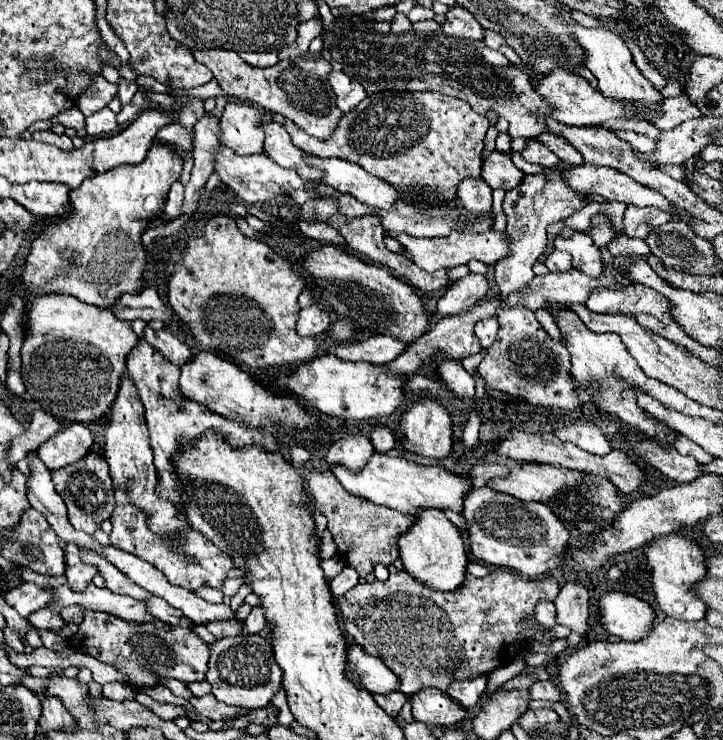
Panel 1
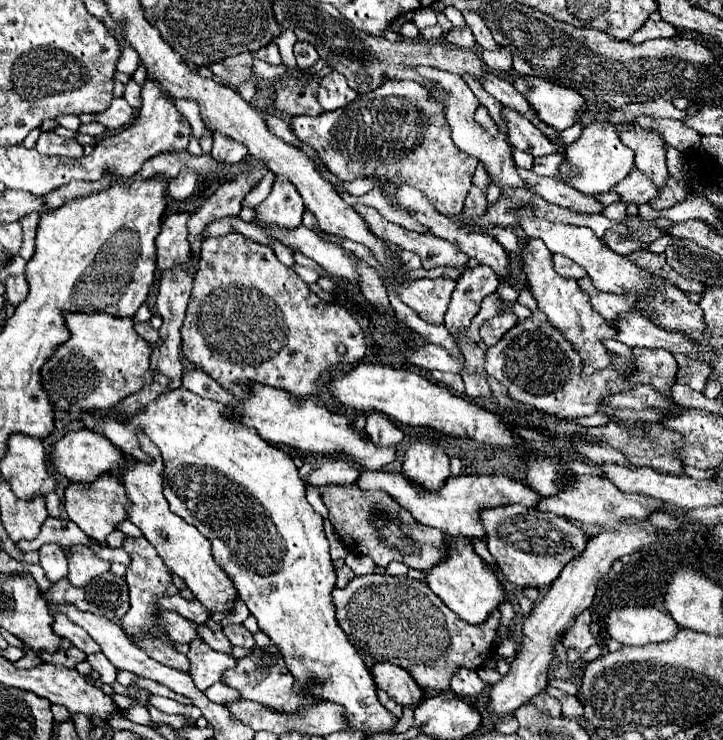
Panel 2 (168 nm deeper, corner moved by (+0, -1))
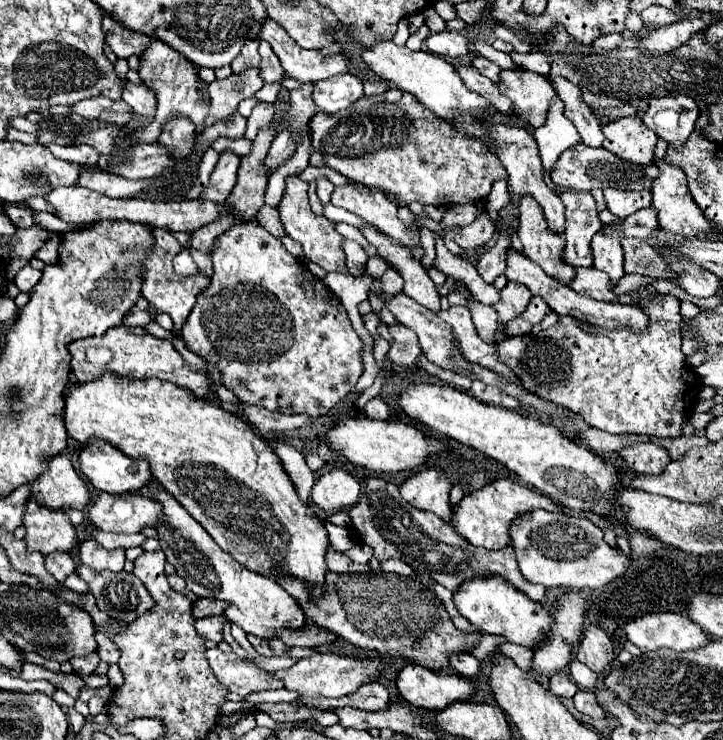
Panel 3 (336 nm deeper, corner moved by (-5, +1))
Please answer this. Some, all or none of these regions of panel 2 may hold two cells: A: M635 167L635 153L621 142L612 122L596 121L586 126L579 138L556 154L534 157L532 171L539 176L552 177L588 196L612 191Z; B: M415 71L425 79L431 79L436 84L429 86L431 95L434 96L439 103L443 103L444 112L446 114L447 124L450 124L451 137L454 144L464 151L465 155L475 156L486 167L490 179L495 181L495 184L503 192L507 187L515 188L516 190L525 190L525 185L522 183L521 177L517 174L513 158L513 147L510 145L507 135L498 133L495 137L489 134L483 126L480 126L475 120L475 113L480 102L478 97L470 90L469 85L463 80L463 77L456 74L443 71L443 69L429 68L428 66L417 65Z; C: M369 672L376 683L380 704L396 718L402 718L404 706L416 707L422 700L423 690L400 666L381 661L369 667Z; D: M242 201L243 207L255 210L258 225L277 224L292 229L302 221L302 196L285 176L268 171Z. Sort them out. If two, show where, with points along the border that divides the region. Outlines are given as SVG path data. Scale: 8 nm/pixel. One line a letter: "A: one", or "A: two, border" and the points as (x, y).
A: two, border (563, 150), (563, 159), (556, 170), (557, 178)
B: one
C: two, border (377, 689), (381, 689), (403, 706)
D: two, border (276, 176), (266, 197), (253, 208)

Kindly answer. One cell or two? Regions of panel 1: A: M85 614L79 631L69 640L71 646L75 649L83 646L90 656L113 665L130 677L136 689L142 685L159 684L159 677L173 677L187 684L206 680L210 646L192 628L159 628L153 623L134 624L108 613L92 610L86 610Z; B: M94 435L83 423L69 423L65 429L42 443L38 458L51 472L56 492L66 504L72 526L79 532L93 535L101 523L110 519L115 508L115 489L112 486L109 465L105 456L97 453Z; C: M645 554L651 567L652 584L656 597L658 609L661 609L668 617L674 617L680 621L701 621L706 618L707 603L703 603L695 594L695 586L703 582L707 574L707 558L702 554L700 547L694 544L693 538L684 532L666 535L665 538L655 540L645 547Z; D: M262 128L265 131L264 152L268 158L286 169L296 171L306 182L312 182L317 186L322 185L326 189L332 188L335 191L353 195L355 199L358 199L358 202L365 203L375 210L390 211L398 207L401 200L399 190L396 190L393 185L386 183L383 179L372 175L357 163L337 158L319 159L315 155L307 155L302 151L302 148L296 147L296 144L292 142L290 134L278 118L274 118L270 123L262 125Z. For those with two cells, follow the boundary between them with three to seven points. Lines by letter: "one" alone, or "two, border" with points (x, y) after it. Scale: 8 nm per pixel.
A: one
B: two, border (94, 449), (83, 458), (50, 471)
C: one
D: two, border (307, 155), (304, 159), (312, 166), (319, 167), (324, 172), (321, 184)

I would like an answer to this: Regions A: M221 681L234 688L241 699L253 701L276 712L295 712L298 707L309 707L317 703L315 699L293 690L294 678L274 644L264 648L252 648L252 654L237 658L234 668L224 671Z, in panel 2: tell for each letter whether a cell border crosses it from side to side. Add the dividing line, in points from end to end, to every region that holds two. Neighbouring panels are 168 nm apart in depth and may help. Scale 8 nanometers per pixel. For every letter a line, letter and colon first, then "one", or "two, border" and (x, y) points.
A: one

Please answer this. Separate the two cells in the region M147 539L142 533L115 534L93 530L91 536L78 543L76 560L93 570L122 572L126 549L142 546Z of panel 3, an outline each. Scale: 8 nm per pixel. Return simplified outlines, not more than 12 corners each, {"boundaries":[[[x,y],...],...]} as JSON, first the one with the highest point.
{"boundaries":[[[93,530],[91,536],[107,550],[139,547],[142,533],[115,534]],[[92,536],[76,560],[98,571],[122,572],[126,549],[104,549]]]}

